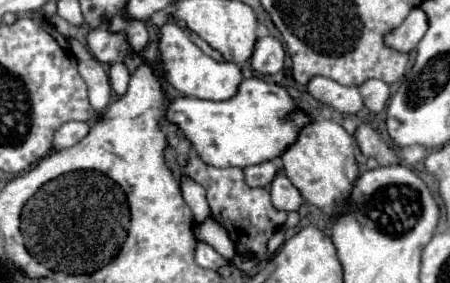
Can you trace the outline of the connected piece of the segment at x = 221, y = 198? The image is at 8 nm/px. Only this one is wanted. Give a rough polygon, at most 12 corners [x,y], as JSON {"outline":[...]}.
{"outline":[[198,155],[184,175],[206,189],[212,217],[238,253],[266,259],[286,221],[266,189],[240,167],[210,167]]}

